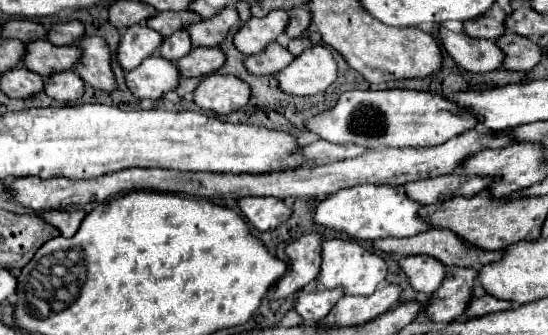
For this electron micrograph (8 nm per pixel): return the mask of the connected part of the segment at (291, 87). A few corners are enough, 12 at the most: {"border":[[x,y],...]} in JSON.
{"border":[[314,45],[278,73],[290,95],[316,95],[336,81],[336,61]]}

